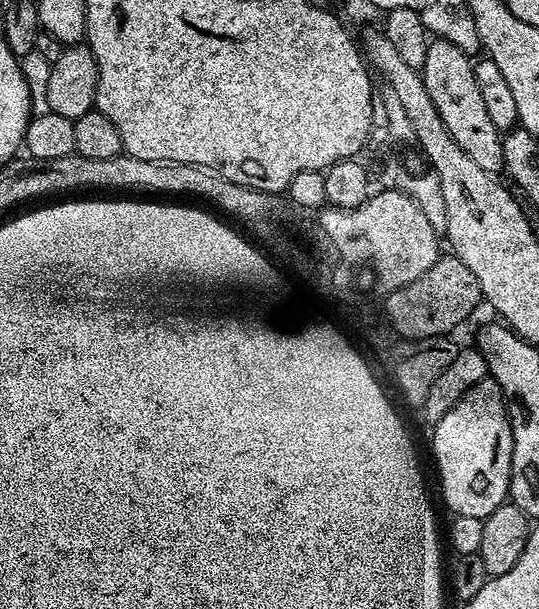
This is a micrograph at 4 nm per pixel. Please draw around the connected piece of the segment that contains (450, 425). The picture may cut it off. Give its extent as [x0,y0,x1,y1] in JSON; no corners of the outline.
[432,377,513,520]

